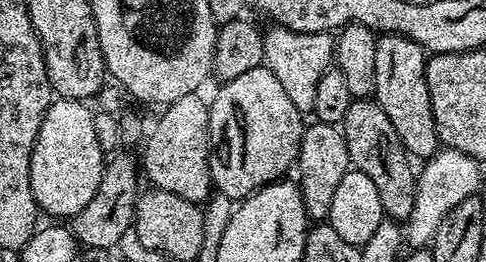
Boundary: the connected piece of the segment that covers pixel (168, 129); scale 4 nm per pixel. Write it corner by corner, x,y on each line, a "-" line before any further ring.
195,93
188,97
180,97
180,101
165,104
158,124
145,136
141,148
140,167
151,179
153,186
159,191
176,193
176,197
184,197
184,201
205,204
205,199
212,195
210,181
210,108
207,100

